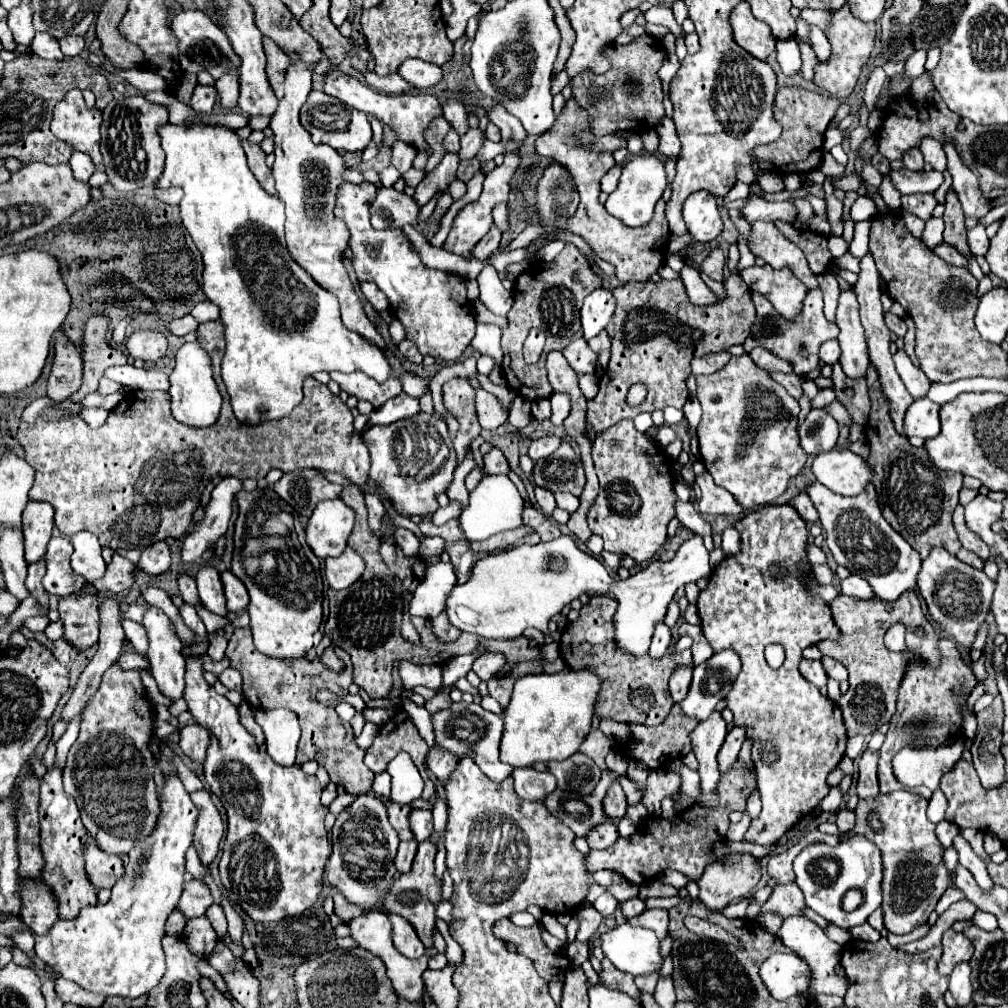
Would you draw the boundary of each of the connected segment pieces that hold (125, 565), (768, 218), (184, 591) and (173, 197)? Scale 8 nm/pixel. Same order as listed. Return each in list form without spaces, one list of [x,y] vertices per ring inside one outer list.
[[[113,554],[113,560],[107,564],[105,576],[101,576],[101,580],[95,580],[93,586],[99,592],[113,592],[113,594],[129,590],[133,586],[133,578],[131,578],[133,568],[135,566],[127,558]]]
[[[755,192],[747,196],[747,204],[741,208],[741,214],[745,216],[747,222],[755,220],[765,220],[765,222],[775,222],[775,220],[785,220],[791,222],[797,218],[797,210],[791,202],[771,202],[765,198],[759,198]]]
[[[179,574],[179,592],[187,604],[195,604],[197,602],[195,578],[189,578],[187,574]]]
[[[169,188],[169,190],[155,190],[155,198],[159,198],[165,204],[179,204],[181,202],[181,188]]]

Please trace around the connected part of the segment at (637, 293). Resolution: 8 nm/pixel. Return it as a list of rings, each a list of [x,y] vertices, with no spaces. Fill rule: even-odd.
[[[739,274],[729,276],[727,296],[715,306],[695,306],[689,304],[689,296],[685,296],[685,286],[681,280],[663,280],[663,282],[647,282],[647,284],[623,284],[613,288],[615,296],[615,314],[613,320],[607,324],[607,334],[611,338],[611,360],[607,366],[605,376],[599,380],[599,394],[595,400],[587,404],[587,420],[593,424],[595,434],[601,434],[609,426],[617,424],[619,420],[633,420],[639,412],[653,412],[663,410],[667,406],[683,408],[689,398],[685,378],[691,374],[691,360],[695,354],[705,356],[707,352],[721,352],[735,344],[743,344],[749,336],[749,328],[755,320],[755,306],[749,298],[747,284],[741,280]],[[633,382],[643,382],[647,386],[647,398],[639,406],[627,404],[627,392]]]

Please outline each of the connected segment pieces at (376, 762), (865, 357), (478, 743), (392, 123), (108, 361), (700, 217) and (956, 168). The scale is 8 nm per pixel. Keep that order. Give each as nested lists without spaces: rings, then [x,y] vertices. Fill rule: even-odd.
[[[397,712],[389,722],[385,722],[381,726],[381,732],[377,736],[377,740],[373,742],[373,746],[365,752],[365,764],[375,772],[383,772],[387,762],[393,760],[393,756],[397,752],[407,752],[411,754],[415,766],[419,768],[423,782],[425,782],[425,790],[423,790],[423,800],[429,800],[435,794],[435,784],[429,776],[429,770],[425,766],[425,756],[429,752],[427,744],[423,742],[423,738],[419,736],[413,720],[409,718],[407,712]]]
[[[841,292],[837,306],[837,326],[839,326],[839,344],[841,344],[841,368],[849,378],[861,378],[869,368],[869,352],[859,322],[859,304],[855,292]]]
[[[453,702],[451,708],[439,710],[431,716],[433,730],[435,730],[435,742],[445,748],[445,752],[453,752],[453,756],[473,756],[475,764],[481,768],[485,776],[489,776],[493,782],[503,782],[507,776],[511,776],[513,768],[509,764],[503,764],[499,760],[499,740],[503,732],[503,718],[491,712],[485,712],[479,704],[467,704],[465,702]]]
[[[329,72],[323,80],[325,80],[323,92],[327,92],[329,96],[339,98],[343,104],[347,104],[351,108],[357,108],[361,112],[367,112],[367,114],[379,118],[383,124],[387,124],[389,128],[395,130],[397,140],[403,140],[403,142],[411,144],[415,150],[425,150],[427,154],[431,154],[431,146],[425,142],[423,132],[427,130],[427,126],[433,118],[443,114],[437,96],[421,94],[421,92],[409,92],[409,94],[397,94],[397,96],[395,94],[381,94],[381,92],[369,88],[367,84],[359,82],[357,78],[347,76],[343,72]]]
[[[93,316],[85,324],[85,344],[83,344],[83,384],[79,392],[71,396],[71,400],[79,402],[83,400],[89,392],[97,390],[97,384],[103,376],[103,372],[109,366],[125,364],[127,358],[121,350],[115,350],[107,342],[107,328],[109,322],[103,316]]]
[[[697,190],[687,196],[683,202],[683,220],[687,230],[699,242],[709,242],[723,230],[717,198],[705,190]]]
[[[951,142],[943,144],[947,160],[949,160],[949,172],[953,178],[953,190],[959,196],[959,202],[963,206],[965,216],[973,216],[973,218],[983,218],[989,210],[991,210],[991,200],[985,200],[985,196],[981,196],[981,188],[979,188],[979,180],[975,178],[975,174],[961,162],[961,158],[957,156],[957,150]]]

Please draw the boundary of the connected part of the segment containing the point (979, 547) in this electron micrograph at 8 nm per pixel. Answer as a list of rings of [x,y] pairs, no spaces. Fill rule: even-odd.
[[[959,504],[959,506],[955,508],[955,512],[953,512],[953,524],[955,524],[955,530],[957,530],[957,534],[959,534],[959,540],[961,540],[963,548],[975,552],[981,560],[987,560],[987,558],[991,556],[991,550],[987,548],[987,544],[985,544],[975,532],[971,532],[971,530],[967,528],[965,518],[963,518],[963,506],[961,506],[961,504]]]

